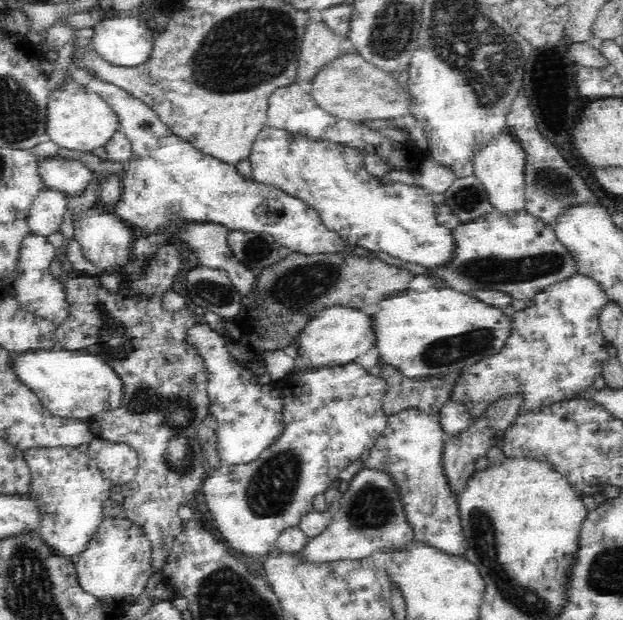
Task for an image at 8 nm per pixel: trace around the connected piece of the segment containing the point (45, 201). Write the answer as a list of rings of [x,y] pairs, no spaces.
[[[43,188],[36,195],[28,213],[30,232],[46,237],[58,231],[69,209],[66,197],[64,193]]]

